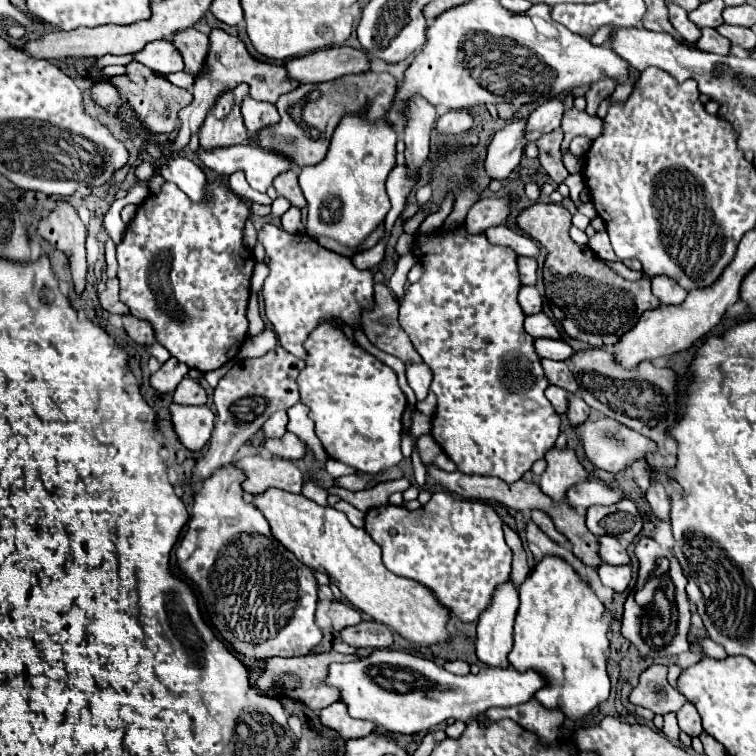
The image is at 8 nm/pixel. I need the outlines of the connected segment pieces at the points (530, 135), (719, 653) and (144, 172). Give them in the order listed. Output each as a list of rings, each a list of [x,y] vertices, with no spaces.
[[[547,100],[545,104],[539,104],[527,118],[525,140],[537,142],[547,132],[553,132],[555,128],[559,128],[563,112],[565,112],[565,106],[561,100]]]
[[[703,638],[703,640],[701,640],[701,646],[703,646],[703,654],[705,654],[705,656],[709,656],[709,658],[717,658],[717,660],[721,660],[721,658],[727,658],[725,650],[723,650],[719,644],[715,644],[713,640],[707,640],[707,638]]]
[[[141,162],[137,168],[135,168],[135,178],[139,182],[145,182],[149,180],[153,174],[157,174],[157,166],[153,162]]]

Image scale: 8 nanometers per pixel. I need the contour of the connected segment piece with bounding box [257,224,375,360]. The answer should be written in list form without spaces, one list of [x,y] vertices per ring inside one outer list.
[[[265,224],[257,232],[257,242],[269,258],[269,276],[263,284],[265,316],[287,352],[299,360],[307,360],[303,344],[323,322],[331,322],[339,330],[341,326],[337,320],[343,320],[351,330],[363,328],[361,314],[363,310],[373,308],[373,272],[357,270],[349,258],[329,254],[329,250],[319,246],[313,238],[305,234],[289,234],[275,224]]]

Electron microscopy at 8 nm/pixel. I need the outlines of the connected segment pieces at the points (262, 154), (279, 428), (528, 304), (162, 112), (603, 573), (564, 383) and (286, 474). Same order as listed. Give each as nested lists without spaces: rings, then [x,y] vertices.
[[[229,146],[215,150],[199,148],[197,152],[201,162],[221,176],[243,170],[249,186],[257,192],[267,192],[277,174],[295,168],[289,156],[259,146]]]
[[[275,412],[265,424],[263,424],[263,434],[265,438],[281,438],[285,434],[285,424],[287,424],[287,412]]]
[[[521,286],[519,304],[521,304],[525,314],[537,314],[537,312],[541,312],[543,300],[541,300],[541,296],[539,296],[535,286]]]
[[[133,60],[127,66],[127,72],[121,76],[113,76],[109,78],[109,84],[113,84],[119,92],[119,96],[123,98],[123,102],[133,110],[135,118],[151,132],[151,134],[159,134],[159,130],[163,130],[165,134],[171,134],[175,130],[179,130],[181,122],[179,122],[179,110],[189,106],[193,102],[193,94],[189,90],[177,88],[173,86],[165,76],[157,74],[155,70],[143,66],[141,62]]]
[[[597,566],[597,574],[603,582],[603,586],[613,588],[615,592],[623,592],[631,582],[631,566]]]
[[[541,360],[541,366],[545,370],[545,376],[549,380],[549,384],[555,384],[559,388],[565,388],[567,392],[575,394],[577,392],[577,382],[567,366],[567,362],[555,362],[555,360]]]
[[[245,456],[233,462],[245,474],[243,492],[257,494],[265,492],[265,488],[281,488],[285,492],[299,494],[303,488],[303,476],[299,468],[291,460],[283,458],[261,458],[261,456]]]

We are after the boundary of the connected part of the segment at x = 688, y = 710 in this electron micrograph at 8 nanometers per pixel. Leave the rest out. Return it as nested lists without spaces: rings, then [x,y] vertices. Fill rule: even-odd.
[[[685,702],[685,706],[677,712],[677,720],[679,720],[679,728],[689,734],[691,738],[697,738],[703,728],[701,728],[701,718],[697,716],[697,710],[693,708],[693,704]]]

